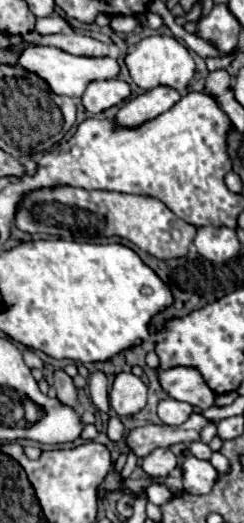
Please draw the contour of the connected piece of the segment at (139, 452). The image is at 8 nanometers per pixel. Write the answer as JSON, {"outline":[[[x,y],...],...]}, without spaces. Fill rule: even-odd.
{"outline":[[[193,413],[183,425],[177,425],[177,427],[153,425],[153,423],[145,425],[145,427],[137,427],[137,429],[129,431],[129,435],[125,437],[127,449],[123,451],[123,455],[133,451],[141,459],[141,457],[147,457],[157,447],[171,447],[175,443],[197,441],[199,431],[205,425],[207,425],[207,419],[201,413]]]}

